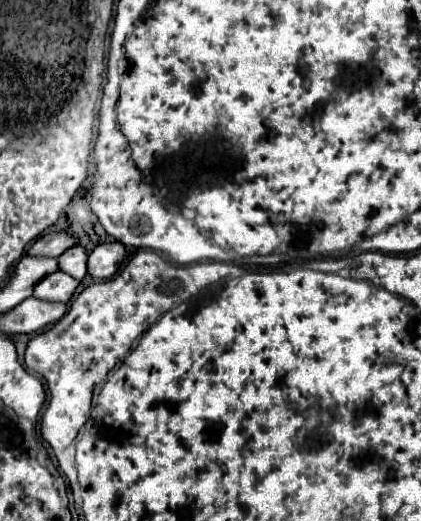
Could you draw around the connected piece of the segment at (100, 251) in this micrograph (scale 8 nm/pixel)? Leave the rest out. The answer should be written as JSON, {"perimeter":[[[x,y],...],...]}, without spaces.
{"perimeter":[[[119,242],[111,244],[99,244],[87,258],[87,274],[91,278],[109,280],[117,270],[119,264],[125,258],[125,248]]]}

